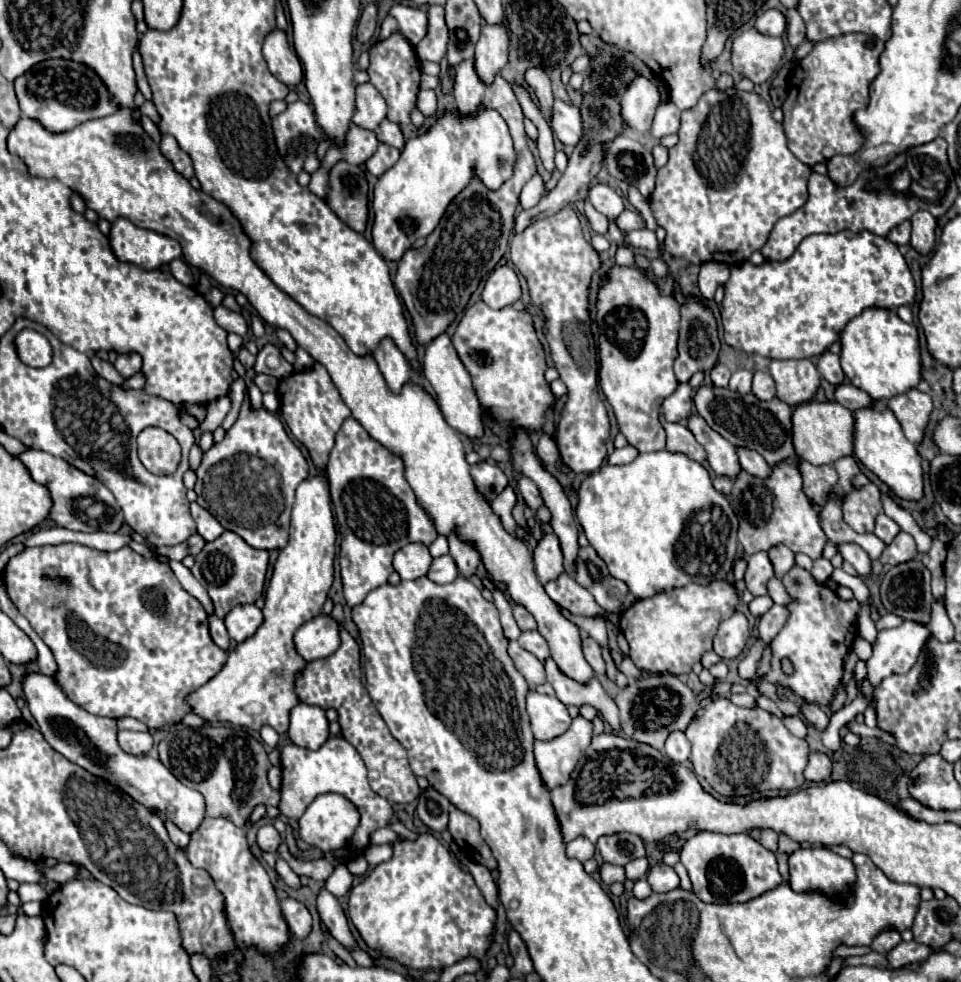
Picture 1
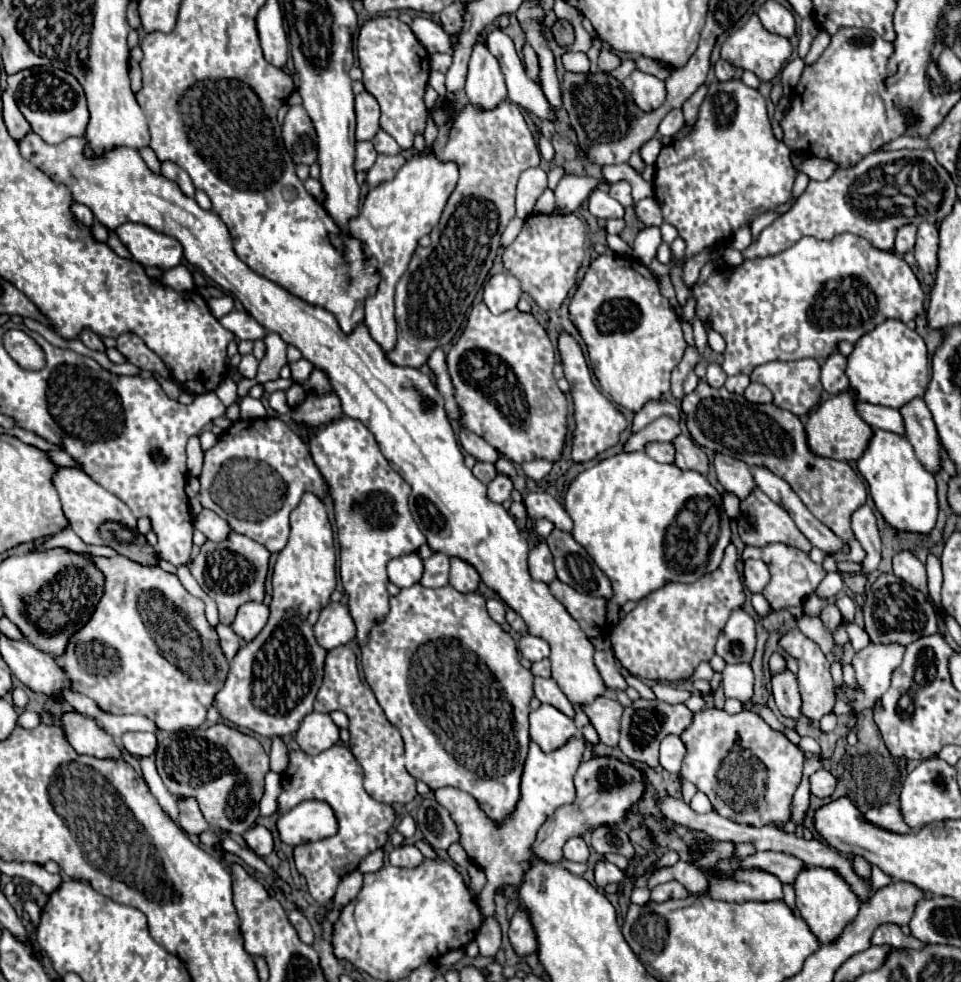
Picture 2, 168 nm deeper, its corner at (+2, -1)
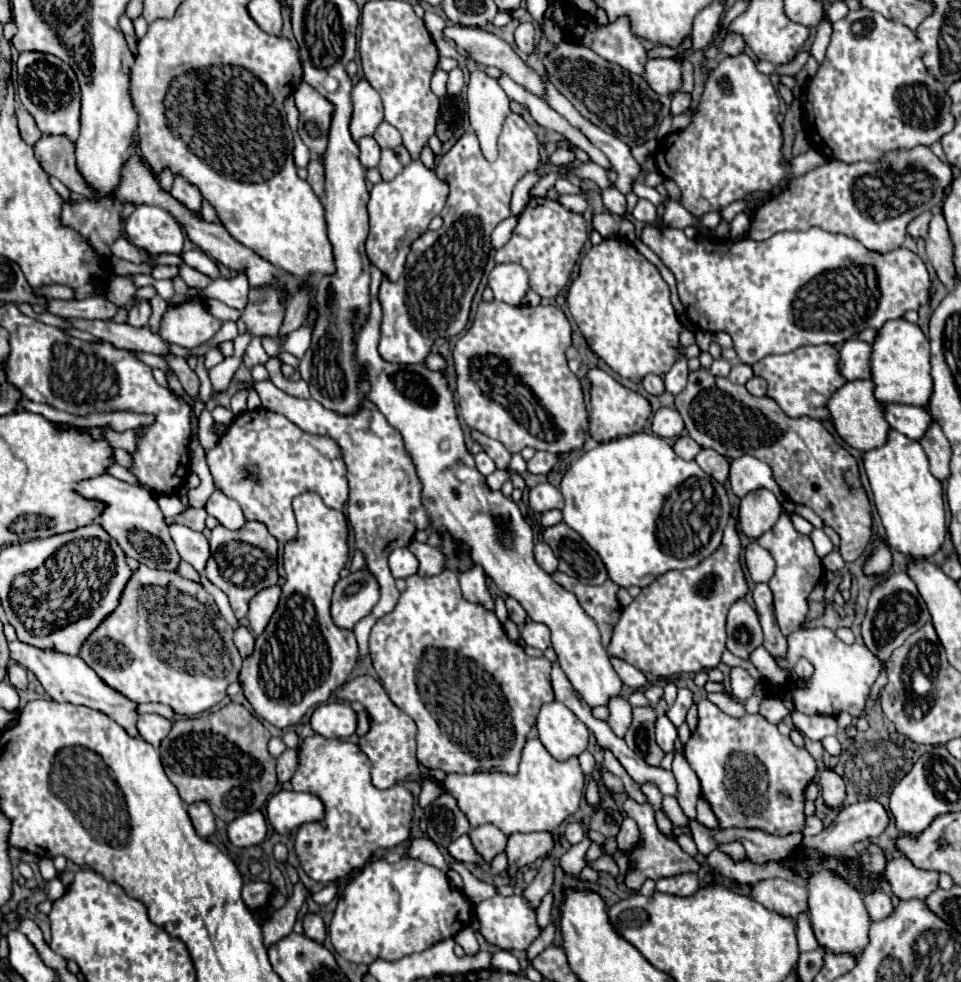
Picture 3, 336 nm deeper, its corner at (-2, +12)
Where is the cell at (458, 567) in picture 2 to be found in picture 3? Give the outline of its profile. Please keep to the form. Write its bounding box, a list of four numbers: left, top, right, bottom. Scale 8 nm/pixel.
[458,564,494,610]

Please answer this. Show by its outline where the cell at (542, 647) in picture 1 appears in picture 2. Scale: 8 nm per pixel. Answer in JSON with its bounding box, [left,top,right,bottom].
[518,633,550,661]

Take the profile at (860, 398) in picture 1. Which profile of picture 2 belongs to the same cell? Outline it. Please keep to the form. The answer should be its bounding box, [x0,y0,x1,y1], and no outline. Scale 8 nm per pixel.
[858,403,906,435]

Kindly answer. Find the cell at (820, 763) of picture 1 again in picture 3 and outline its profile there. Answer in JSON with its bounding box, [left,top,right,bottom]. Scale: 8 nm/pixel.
[818,768,844,806]

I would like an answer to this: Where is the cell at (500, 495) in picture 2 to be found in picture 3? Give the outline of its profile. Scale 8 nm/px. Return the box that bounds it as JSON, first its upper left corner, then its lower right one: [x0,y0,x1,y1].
[486,470,510,490]

